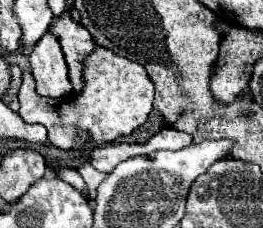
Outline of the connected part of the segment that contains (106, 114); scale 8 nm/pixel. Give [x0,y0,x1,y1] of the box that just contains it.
[19,46,153,150]

